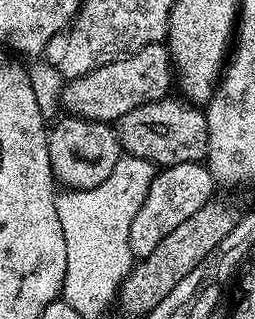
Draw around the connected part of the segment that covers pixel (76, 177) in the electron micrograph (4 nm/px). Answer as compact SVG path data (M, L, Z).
M68 115L57 118L51 124L48 152L53 180L61 188L81 191L94 189L94 185L102 185L102 181L106 181L110 173L114 173L114 165L118 165L122 148L115 126L93 119L81 119L78 115Z

